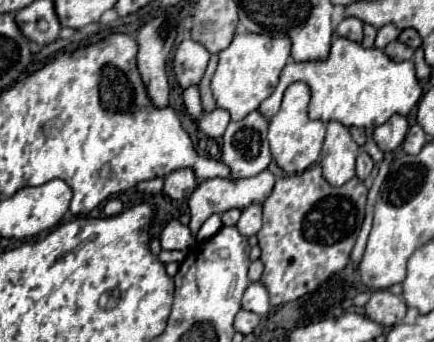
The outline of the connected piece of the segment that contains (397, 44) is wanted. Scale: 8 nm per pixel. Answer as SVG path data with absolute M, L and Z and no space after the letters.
M391 41L387 47L385 47L385 53L393 59L393 61L405 61L405 59L411 59L413 57L413 49L403 45L401 41Z

